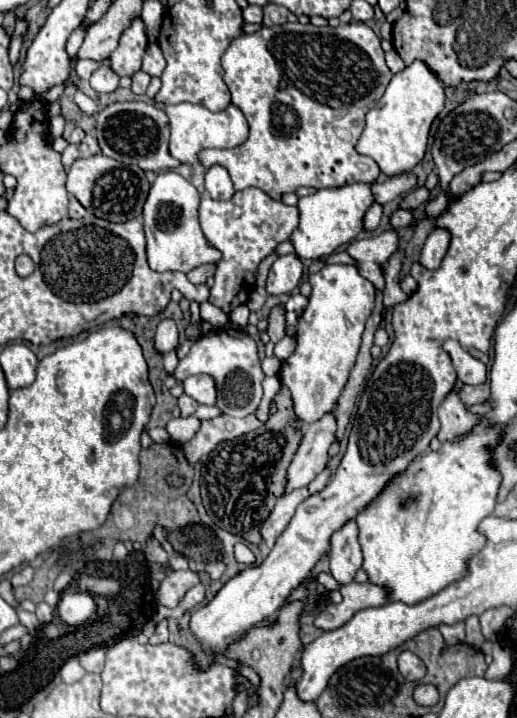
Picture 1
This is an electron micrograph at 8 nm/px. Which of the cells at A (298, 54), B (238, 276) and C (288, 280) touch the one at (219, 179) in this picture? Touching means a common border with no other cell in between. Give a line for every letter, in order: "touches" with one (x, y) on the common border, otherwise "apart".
A: touches (225, 171)
B: touches (218, 199)
C: apart

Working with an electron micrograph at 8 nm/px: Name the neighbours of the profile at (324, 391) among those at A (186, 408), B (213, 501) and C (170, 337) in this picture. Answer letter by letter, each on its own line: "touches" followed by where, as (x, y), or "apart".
A: apart
B: touches (292, 403)
C: apart

